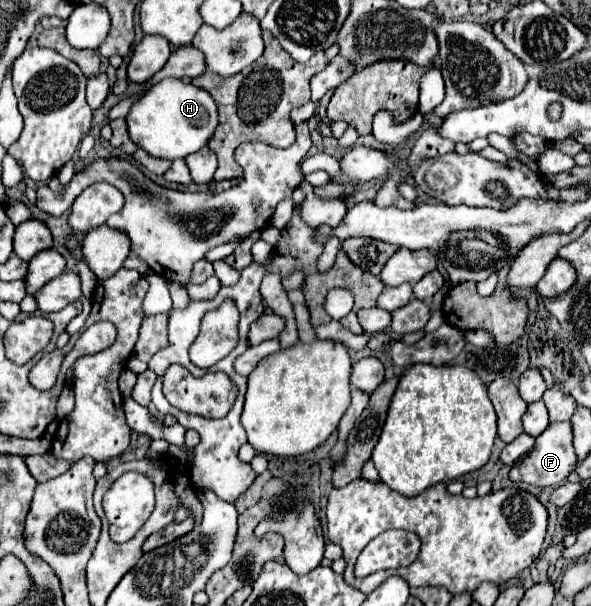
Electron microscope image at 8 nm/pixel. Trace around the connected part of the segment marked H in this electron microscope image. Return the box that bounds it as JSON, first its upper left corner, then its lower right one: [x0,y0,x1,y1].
[127,80,217,160]

